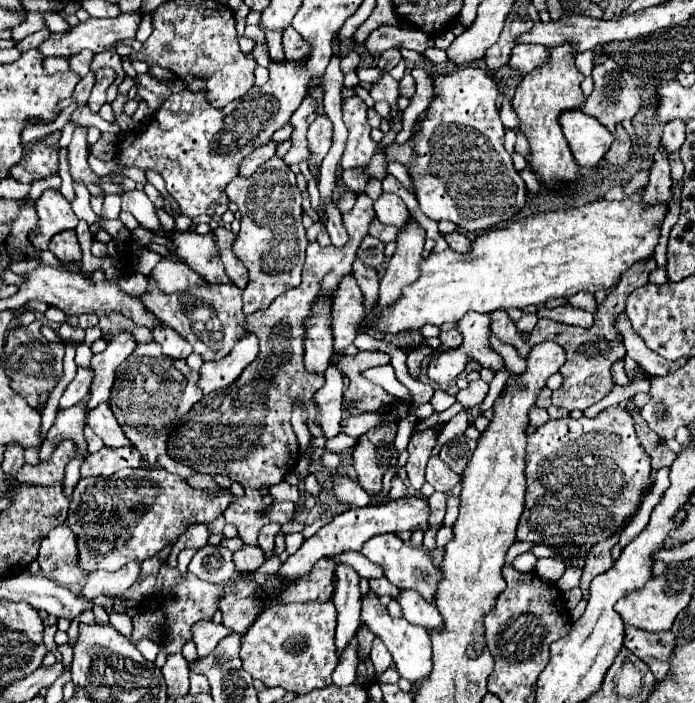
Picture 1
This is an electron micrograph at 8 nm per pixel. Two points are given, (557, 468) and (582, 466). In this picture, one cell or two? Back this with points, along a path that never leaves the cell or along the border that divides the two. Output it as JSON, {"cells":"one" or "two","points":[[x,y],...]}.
{"cells":"one","points":[[570,470]]}

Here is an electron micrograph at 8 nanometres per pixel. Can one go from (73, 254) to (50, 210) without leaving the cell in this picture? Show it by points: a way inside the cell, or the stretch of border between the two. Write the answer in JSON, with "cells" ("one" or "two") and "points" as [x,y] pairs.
{"cells":"two","points":[[48,250],[49,244],[51,243],[52,237],[54,237],[54,235],[60,234],[62,231],[74,230]]}

